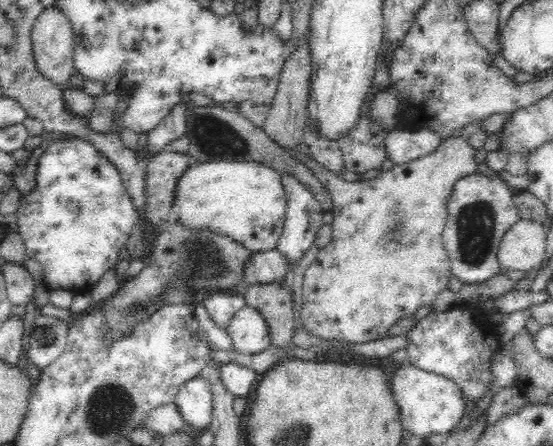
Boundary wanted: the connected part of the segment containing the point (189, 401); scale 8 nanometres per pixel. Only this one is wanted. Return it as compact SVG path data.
M195 376L179 386L173 401L185 423L198 429L211 424L213 400L211 384L206 376Z

